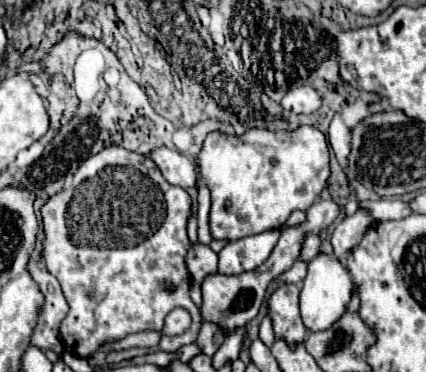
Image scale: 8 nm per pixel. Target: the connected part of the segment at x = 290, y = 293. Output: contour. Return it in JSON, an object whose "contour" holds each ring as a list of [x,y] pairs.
{"contour":[[[285,284],[271,294],[269,318],[273,322],[275,340],[283,338],[289,346],[305,342],[307,328],[299,316],[299,288],[295,284]]]}

